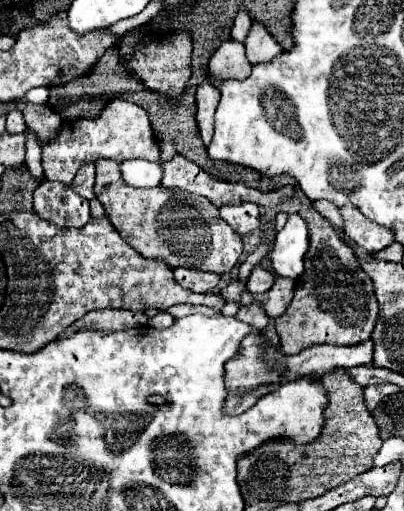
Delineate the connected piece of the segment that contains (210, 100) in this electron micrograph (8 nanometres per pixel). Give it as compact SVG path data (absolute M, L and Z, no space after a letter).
M202 82L196 88L196 106L198 106L198 128L200 128L200 136L204 140L204 144L208 146L210 138L212 138L212 130L214 130L214 112L220 100L220 92L210 84L210 82Z

